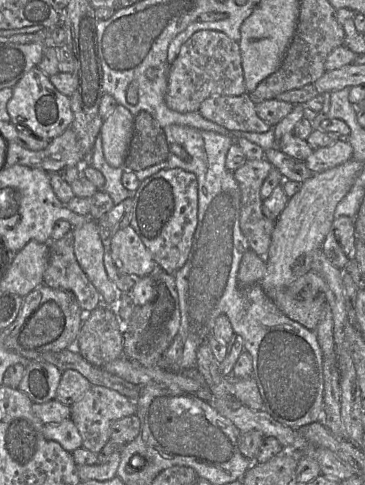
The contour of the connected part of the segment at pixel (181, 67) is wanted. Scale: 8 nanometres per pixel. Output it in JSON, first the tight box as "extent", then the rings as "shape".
{"extent":[165,30,246,111],"shape":[[[200,30],[183,43],[176,59],[169,65],[165,103],[171,110],[198,111],[201,103],[212,96],[238,96],[246,93],[240,47],[237,41],[215,30]]]}

